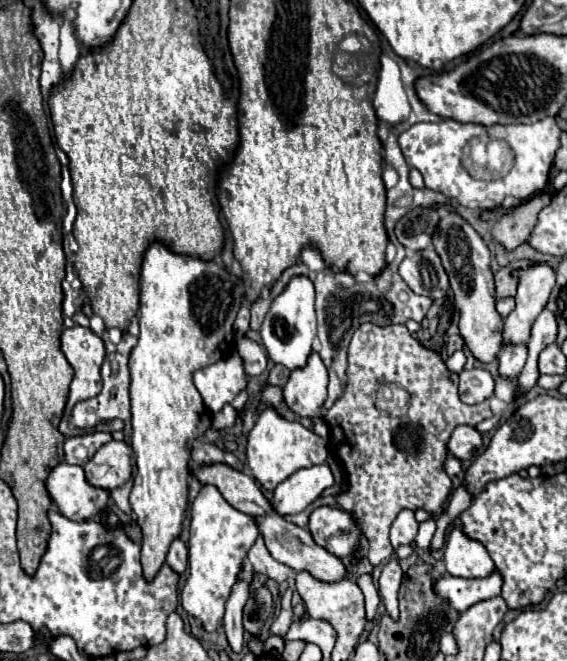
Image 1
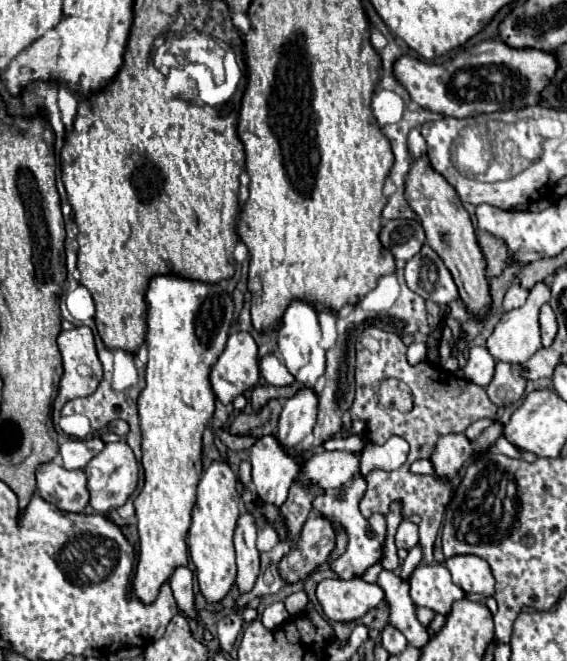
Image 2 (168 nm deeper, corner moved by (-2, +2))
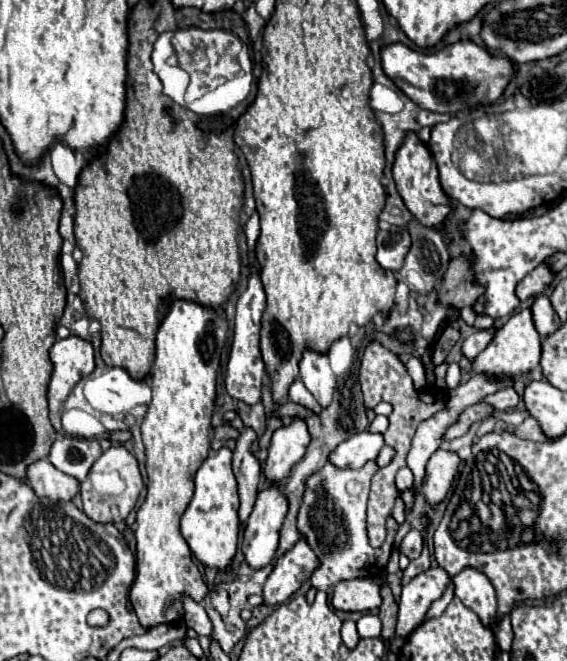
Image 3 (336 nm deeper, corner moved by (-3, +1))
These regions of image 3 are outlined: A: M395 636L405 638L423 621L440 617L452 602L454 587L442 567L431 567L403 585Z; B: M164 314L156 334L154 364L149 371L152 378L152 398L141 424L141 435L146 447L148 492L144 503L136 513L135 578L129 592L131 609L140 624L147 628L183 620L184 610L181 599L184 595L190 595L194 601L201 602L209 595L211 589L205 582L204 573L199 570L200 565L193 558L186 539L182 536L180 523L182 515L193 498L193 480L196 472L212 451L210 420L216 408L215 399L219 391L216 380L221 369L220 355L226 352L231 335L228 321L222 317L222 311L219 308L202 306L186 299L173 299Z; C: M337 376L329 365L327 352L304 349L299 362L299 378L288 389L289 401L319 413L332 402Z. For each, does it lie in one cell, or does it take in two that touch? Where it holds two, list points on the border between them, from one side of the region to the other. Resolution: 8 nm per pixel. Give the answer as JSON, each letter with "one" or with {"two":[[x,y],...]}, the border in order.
{"A":{"two":[[450,583],[443,594],[427,609],[423,616],[424,620]]},"B":"one","C":{"two":[[299,377],[305,388],[323,407]]}}

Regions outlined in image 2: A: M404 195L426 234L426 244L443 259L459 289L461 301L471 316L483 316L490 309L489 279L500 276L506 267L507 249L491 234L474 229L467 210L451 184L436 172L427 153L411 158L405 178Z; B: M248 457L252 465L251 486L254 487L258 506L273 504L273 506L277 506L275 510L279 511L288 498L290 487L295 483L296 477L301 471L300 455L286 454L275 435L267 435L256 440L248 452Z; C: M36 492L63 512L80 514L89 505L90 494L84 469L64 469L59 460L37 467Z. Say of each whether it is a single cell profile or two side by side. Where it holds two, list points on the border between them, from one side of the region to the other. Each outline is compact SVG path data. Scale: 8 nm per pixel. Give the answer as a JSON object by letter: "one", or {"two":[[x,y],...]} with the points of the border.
{"A":{"two":[[476,231],[475,240],[482,254],[485,265],[484,269],[488,279]]},"B":"one","C":"one"}

